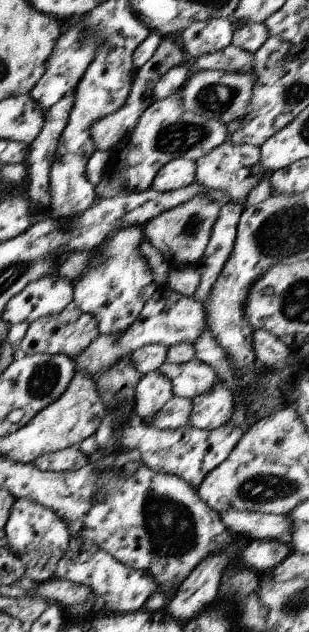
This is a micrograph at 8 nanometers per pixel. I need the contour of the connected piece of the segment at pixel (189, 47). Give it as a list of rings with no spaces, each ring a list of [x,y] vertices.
[[[228,18],[195,21],[182,31],[183,50],[190,61],[198,56],[214,53],[232,43],[234,24]]]

